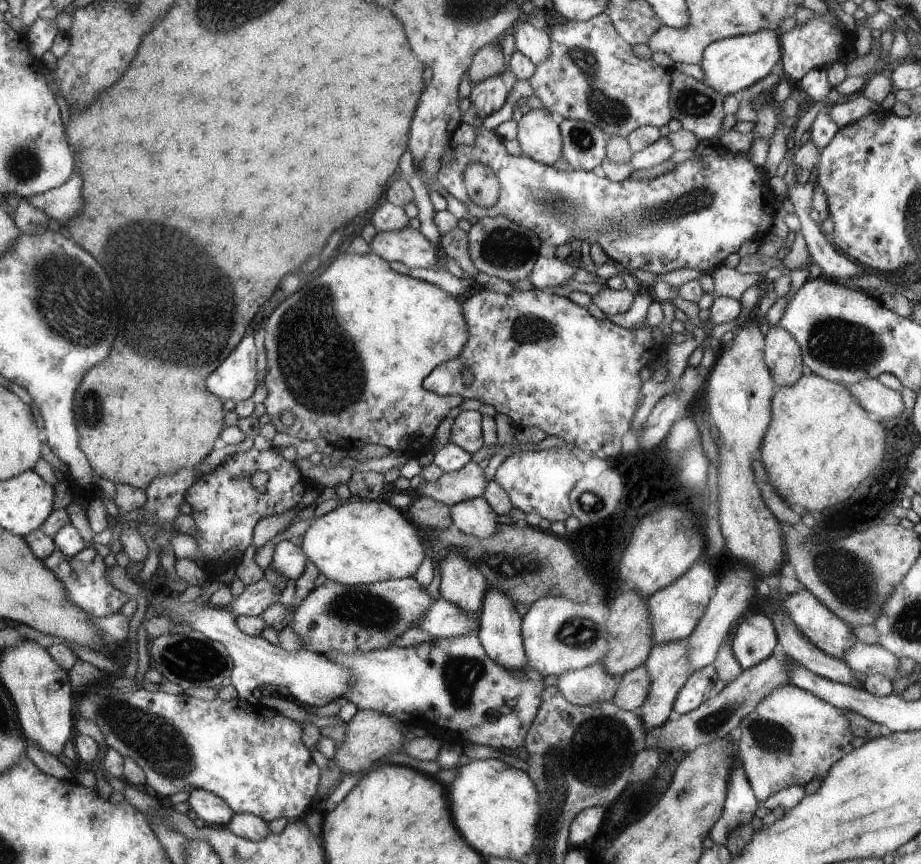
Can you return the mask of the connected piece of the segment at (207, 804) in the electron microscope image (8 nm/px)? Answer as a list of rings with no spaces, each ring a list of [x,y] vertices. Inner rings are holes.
[[[194,789],[188,802],[206,826],[226,827],[236,814],[223,798],[204,789]]]

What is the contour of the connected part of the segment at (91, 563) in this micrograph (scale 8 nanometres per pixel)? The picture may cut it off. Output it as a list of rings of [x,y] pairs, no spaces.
[[[94,546],[86,547],[71,557],[65,555],[61,550],[54,549],[54,552],[43,561],[63,582],[67,590],[67,597],[74,604],[80,606],[81,609],[87,610],[95,618],[120,613],[122,607],[131,599],[128,594],[112,586],[112,582],[108,580],[108,571],[111,568],[106,566]]]

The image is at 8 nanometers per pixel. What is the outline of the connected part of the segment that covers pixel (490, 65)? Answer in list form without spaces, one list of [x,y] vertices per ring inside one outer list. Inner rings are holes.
[[[486,45],[475,54],[468,69],[468,78],[474,84],[478,84],[487,78],[502,75],[504,70],[506,70],[506,58],[502,55],[501,46]]]

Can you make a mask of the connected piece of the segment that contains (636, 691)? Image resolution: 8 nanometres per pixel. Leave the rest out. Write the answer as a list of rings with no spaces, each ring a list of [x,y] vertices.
[[[640,665],[621,676],[613,702],[624,710],[638,713],[646,702],[652,679],[646,665]]]

